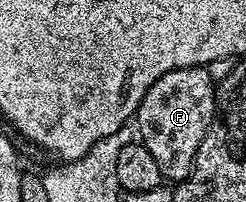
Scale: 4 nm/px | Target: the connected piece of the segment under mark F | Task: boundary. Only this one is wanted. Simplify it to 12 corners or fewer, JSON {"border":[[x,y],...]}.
{"border":[[205,66],[171,70],[136,105],[136,135],[180,182],[213,121]]}

